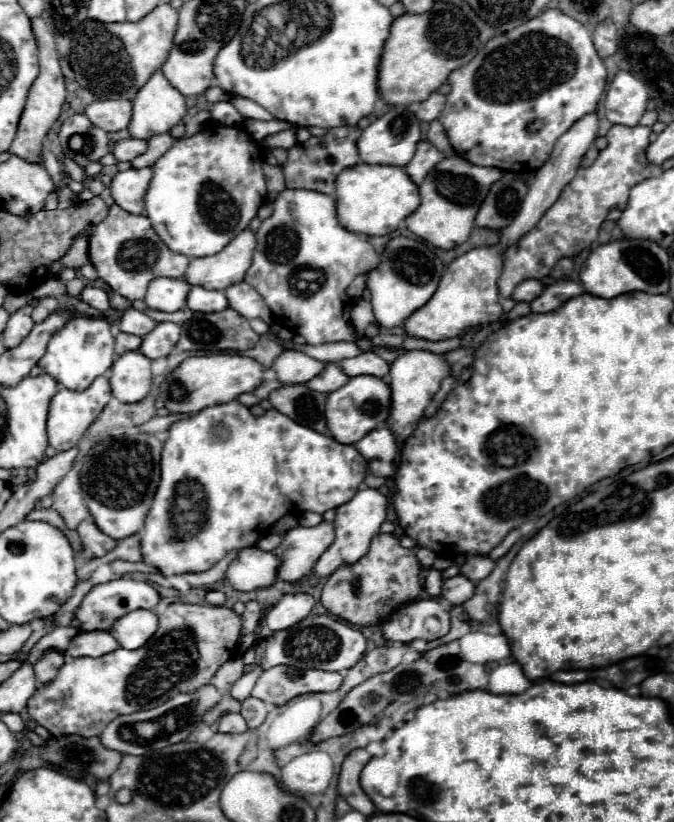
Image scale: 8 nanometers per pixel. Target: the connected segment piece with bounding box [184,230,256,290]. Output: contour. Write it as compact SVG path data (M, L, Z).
M244 230L224 250L206 258L192 258L184 274L190 286L202 286L208 290L226 290L228 286L242 282L250 268L256 248L254 232Z

